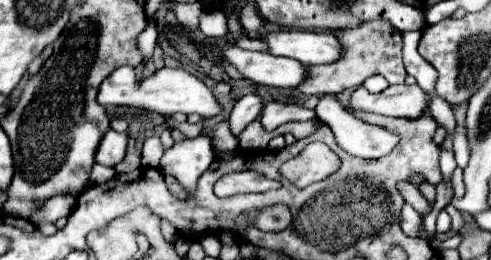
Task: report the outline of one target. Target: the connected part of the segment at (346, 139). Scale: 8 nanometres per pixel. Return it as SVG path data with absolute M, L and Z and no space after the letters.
M321 96L321 98L319 98L319 104L317 104L317 108L315 108L315 112L317 112L317 118L319 118L319 120L323 120L327 126L331 126L339 148L343 148L347 154L357 156L357 158L383 158L383 156L387 156L387 154L399 144L399 140L401 140L397 132L391 132L391 130L387 130L387 128L383 128L383 126L367 124L367 122L355 118L349 110L343 108L343 104L341 104L335 96Z

